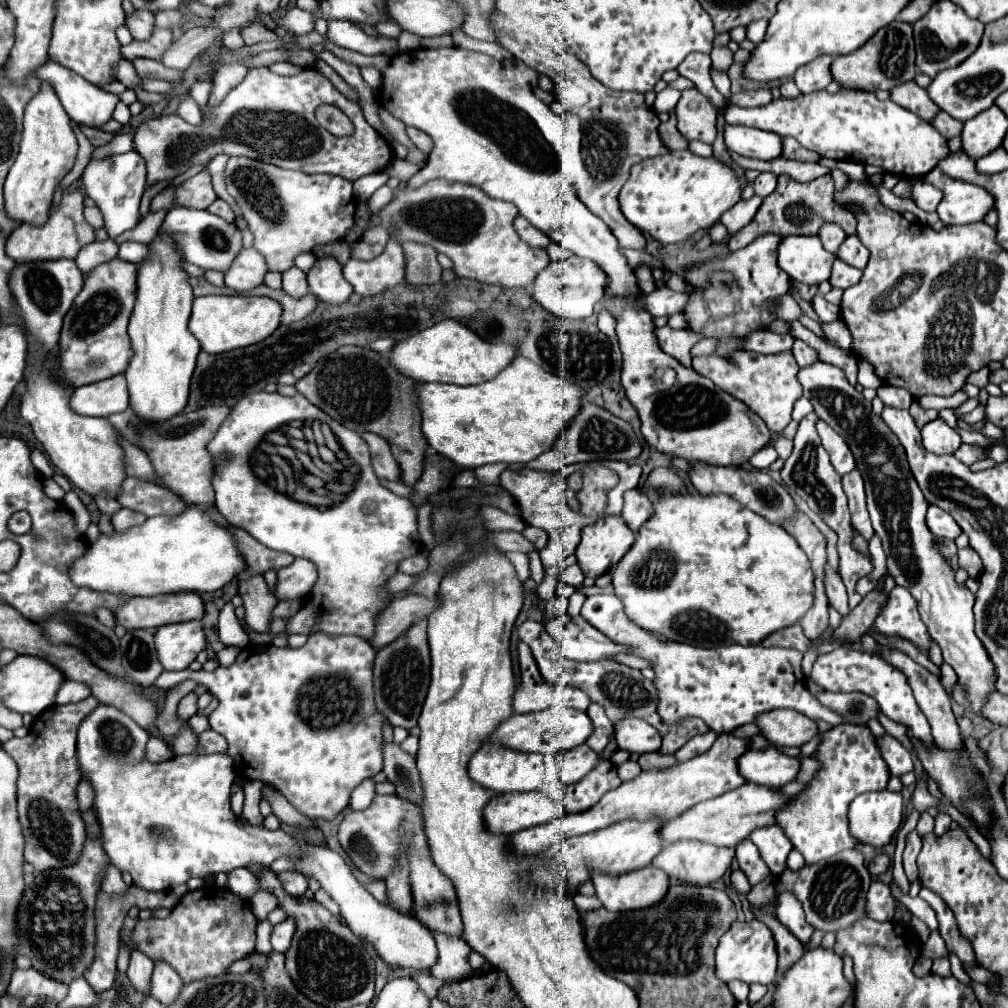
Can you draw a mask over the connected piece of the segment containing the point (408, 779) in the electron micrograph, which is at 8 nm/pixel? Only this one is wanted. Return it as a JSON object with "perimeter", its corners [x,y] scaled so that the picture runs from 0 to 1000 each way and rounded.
{"perimeter":[[[391,735],[379,737],[379,749],[381,749],[381,761],[385,775],[393,779],[395,791],[401,791],[409,797],[417,797],[419,781],[417,781],[417,769],[413,763],[411,751],[403,749]]]}

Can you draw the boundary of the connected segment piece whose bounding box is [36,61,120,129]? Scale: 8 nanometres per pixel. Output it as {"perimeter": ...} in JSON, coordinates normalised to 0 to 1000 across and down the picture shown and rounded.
{"perimeter":[[[52,61],[44,63],[44,64],[36,70],[36,76],[48,80],[50,84],[54,84],[54,90],[56,90],[56,94],[60,96],[60,102],[62,102],[63,110],[65,110],[67,116],[69,116],[71,120],[75,120],[77,124],[95,126],[95,128],[101,126],[103,122],[107,122],[107,120],[111,118],[113,106],[115,106],[115,102],[119,100],[117,94],[107,92],[107,90],[103,90],[103,88],[99,88],[99,86],[87,82],[85,78],[81,78],[81,76],[75,74],[73,70],[69,70],[69,68],[65,68],[65,66],[60,66],[58,63],[52,63]]]}

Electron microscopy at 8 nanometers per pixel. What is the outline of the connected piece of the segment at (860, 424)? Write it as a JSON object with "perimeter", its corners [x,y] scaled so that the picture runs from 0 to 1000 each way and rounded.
{"perimeter":[[[810,358],[806,364],[794,364],[792,376],[798,394],[808,402],[810,412],[835,432],[845,445],[849,463],[859,479],[865,523],[873,531],[881,553],[881,568],[889,574],[889,580],[899,582],[909,592],[911,608],[921,622],[923,632],[933,640],[937,656],[948,666],[950,680],[958,686],[964,707],[974,711],[974,701],[980,695],[982,686],[988,686],[988,662],[966,628],[966,590],[958,580],[948,578],[938,553],[925,545],[927,533],[917,519],[921,497],[903,469],[897,445],[877,418],[865,412],[865,400],[839,378],[833,364]]]}

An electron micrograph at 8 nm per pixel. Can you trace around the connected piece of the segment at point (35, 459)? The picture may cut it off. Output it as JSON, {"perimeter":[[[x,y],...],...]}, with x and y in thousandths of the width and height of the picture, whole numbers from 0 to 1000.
{"perimeter":[[[32,445],[30,450],[31,450],[30,451],[31,457],[34,461],[34,463],[36,463],[36,466],[38,466],[38,468],[43,473],[51,474],[54,471],[55,466],[50,461],[47,453],[37,445]]]}

